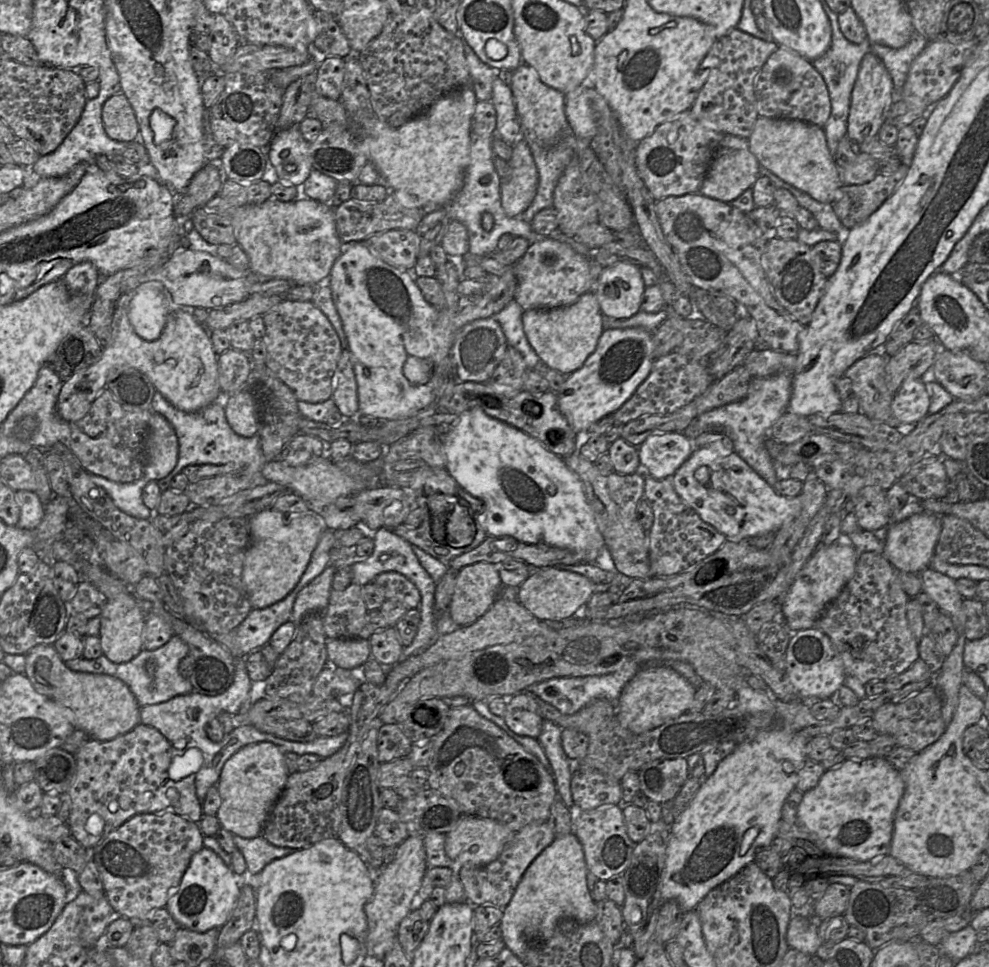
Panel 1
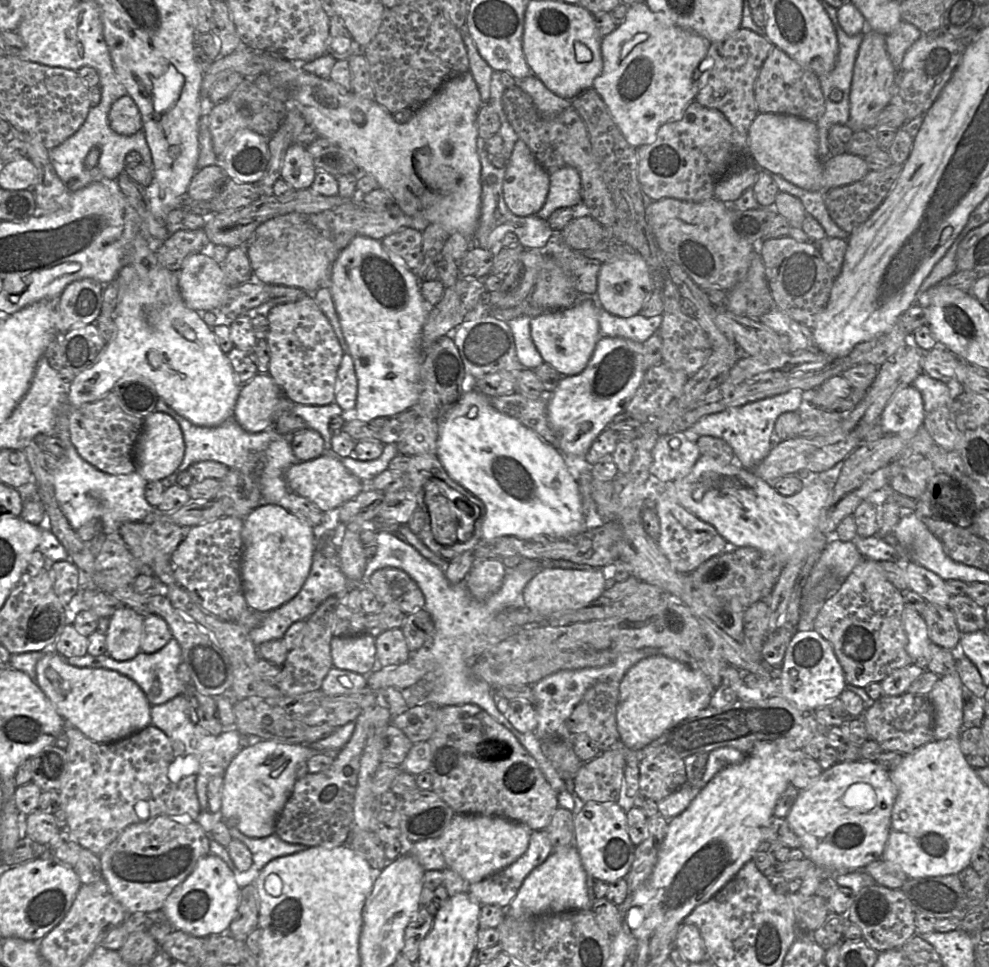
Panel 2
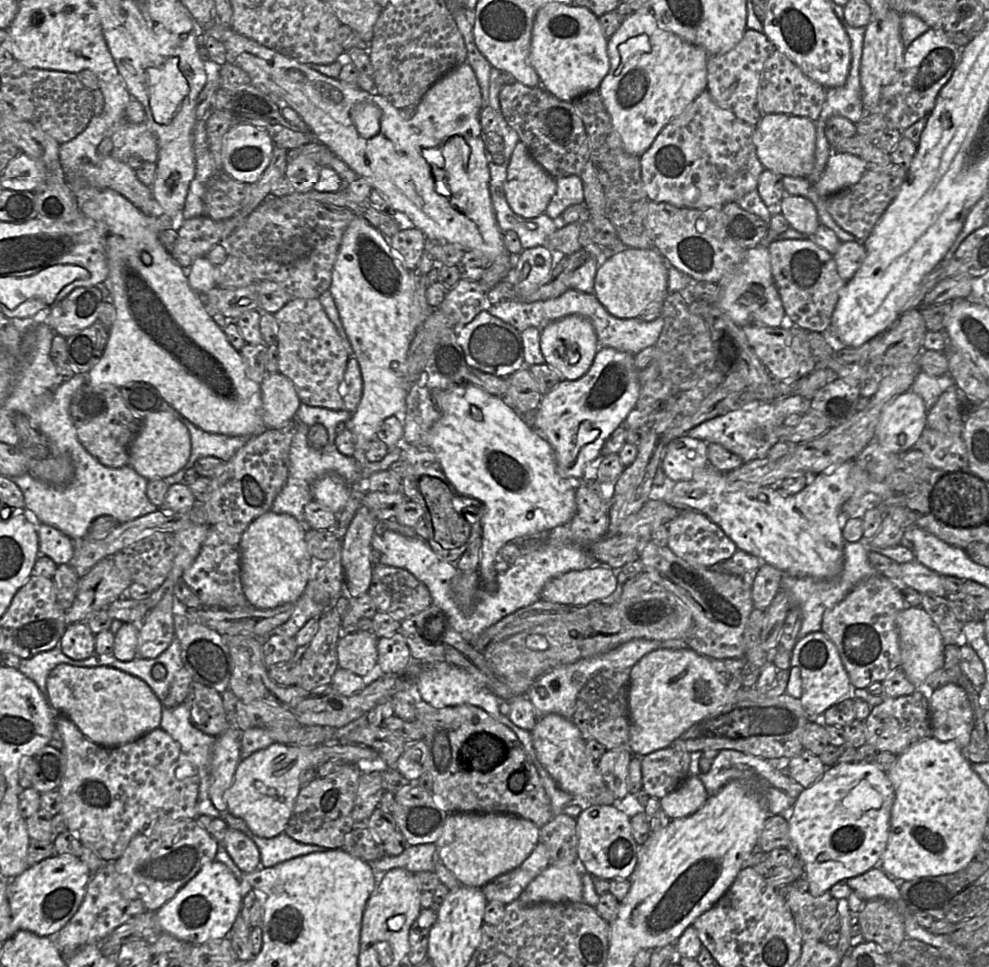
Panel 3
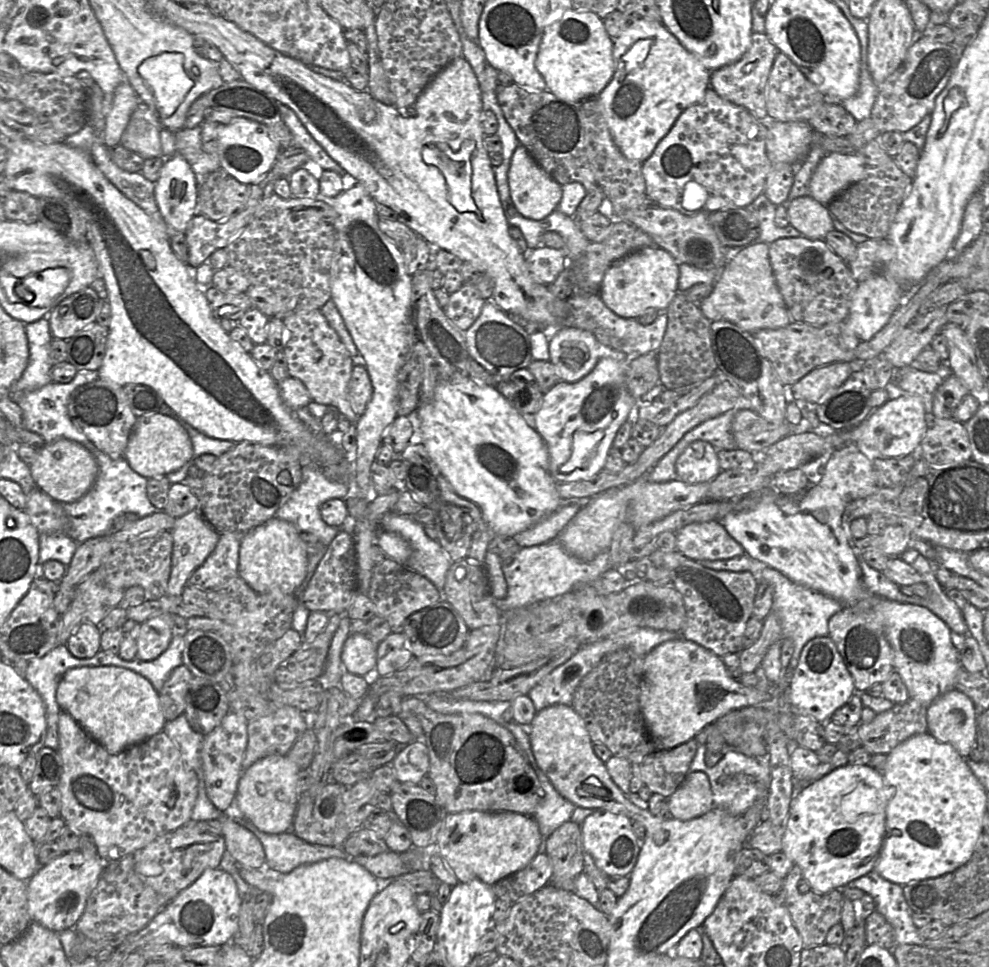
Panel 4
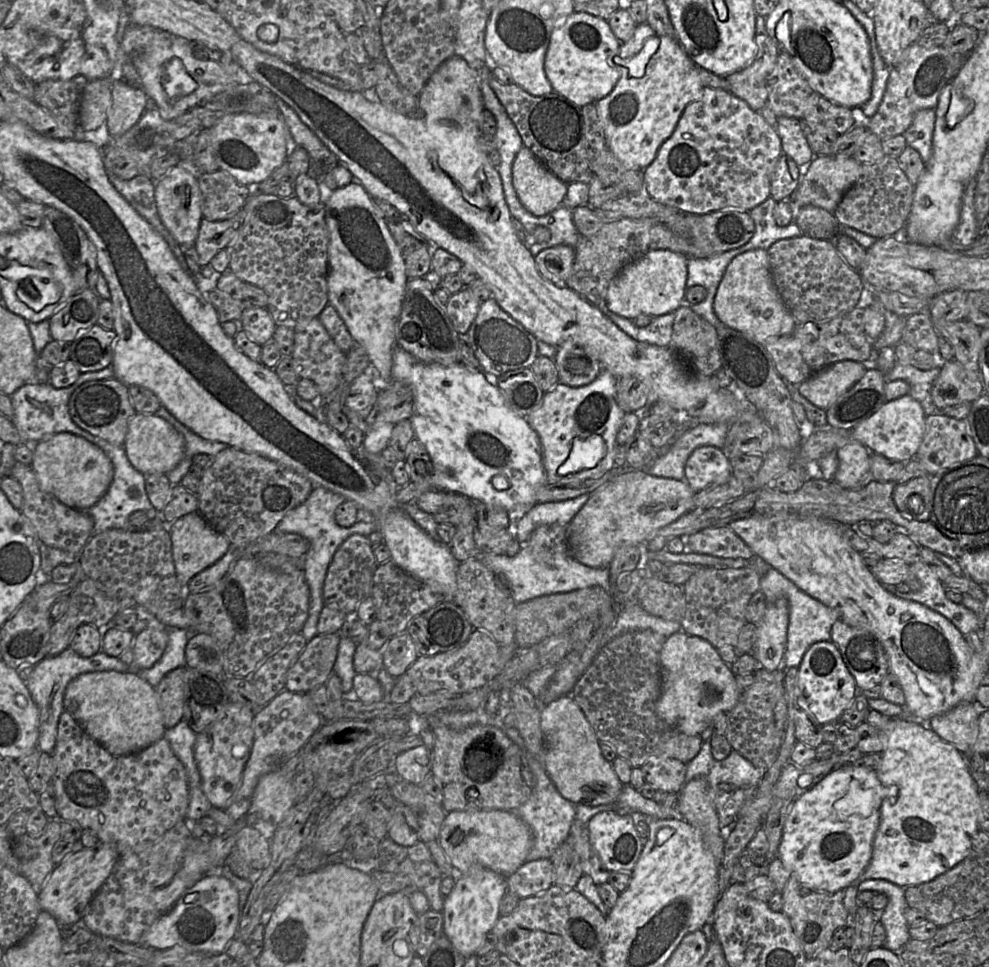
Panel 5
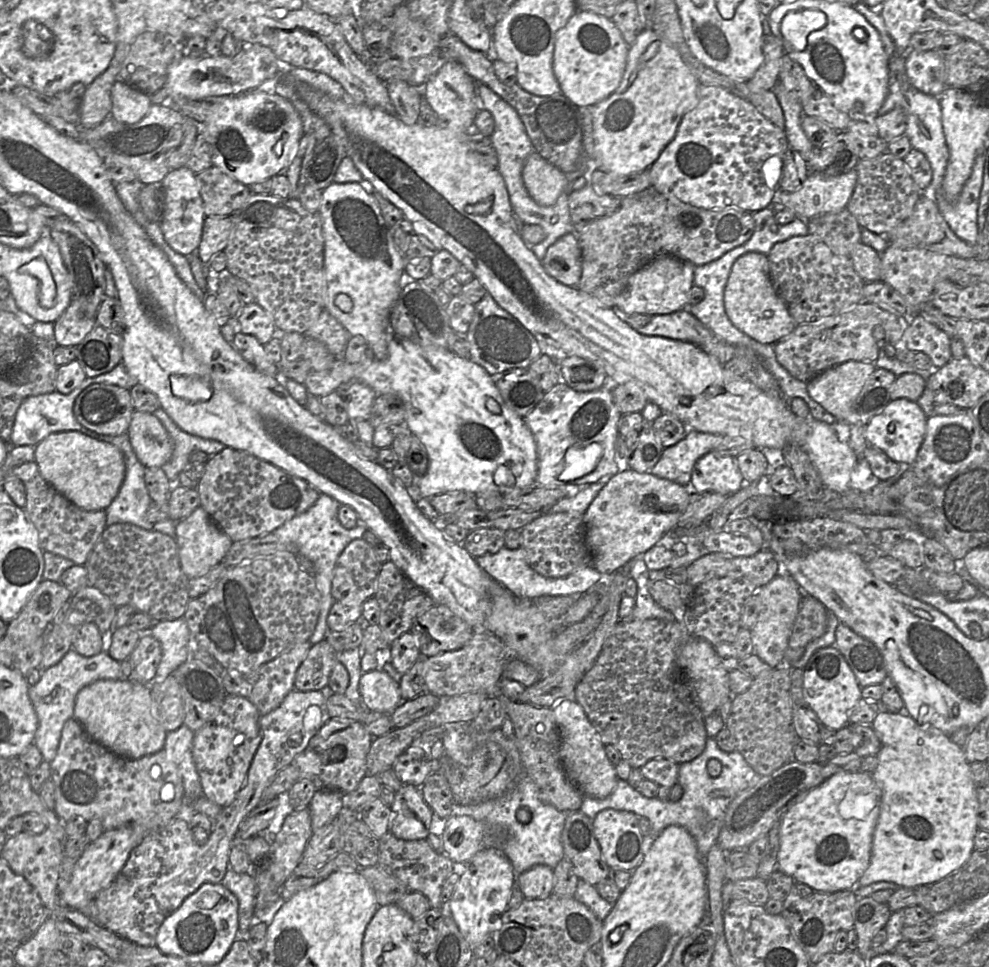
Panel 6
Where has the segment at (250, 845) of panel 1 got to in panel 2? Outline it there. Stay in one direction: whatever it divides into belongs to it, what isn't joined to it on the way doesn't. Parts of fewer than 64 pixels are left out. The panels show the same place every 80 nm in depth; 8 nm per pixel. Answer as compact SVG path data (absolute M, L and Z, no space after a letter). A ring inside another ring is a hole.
M229 825L230 834L233 839L244 843L252 853L253 864L257 870L261 870L271 860L301 852L309 846L291 844L283 841L275 833L264 838L250 838L242 834L235 826Z

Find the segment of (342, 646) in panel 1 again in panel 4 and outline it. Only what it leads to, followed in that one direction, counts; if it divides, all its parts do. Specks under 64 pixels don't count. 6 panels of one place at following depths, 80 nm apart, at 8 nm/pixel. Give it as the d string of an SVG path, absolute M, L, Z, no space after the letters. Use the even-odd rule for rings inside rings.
M351 633L344 643L341 660L345 671L364 676L377 665L377 644L366 634Z

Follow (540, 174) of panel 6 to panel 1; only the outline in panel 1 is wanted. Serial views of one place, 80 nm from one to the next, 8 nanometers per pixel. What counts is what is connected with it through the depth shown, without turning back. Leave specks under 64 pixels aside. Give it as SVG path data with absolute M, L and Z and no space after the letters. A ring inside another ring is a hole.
M520 140L513 145L512 157L508 161L511 175L501 182L501 202L509 217L519 217L533 202L537 193L539 177L532 153L526 141Z

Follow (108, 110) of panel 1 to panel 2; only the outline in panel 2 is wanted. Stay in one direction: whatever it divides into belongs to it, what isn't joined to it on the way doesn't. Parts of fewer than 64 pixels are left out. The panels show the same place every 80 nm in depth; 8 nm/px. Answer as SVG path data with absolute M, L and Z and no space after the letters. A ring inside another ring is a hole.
M129 95L117 99L108 114L110 128L117 134L131 136L142 129L138 106Z

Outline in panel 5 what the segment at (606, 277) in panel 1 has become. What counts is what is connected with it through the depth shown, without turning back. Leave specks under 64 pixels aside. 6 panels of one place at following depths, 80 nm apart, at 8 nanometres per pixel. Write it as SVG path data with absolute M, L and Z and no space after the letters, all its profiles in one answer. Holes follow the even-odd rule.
M666 249L650 250L628 263L611 281L606 296L610 311L634 320L641 314L657 317L675 312L685 303L688 257Z

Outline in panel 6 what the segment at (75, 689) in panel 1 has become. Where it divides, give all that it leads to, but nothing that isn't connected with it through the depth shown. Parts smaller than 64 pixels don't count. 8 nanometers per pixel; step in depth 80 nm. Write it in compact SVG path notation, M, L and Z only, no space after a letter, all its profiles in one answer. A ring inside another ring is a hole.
M135 680L95 681L77 694L74 718L93 740L118 756L138 759L164 748L167 731L160 721L150 685Z

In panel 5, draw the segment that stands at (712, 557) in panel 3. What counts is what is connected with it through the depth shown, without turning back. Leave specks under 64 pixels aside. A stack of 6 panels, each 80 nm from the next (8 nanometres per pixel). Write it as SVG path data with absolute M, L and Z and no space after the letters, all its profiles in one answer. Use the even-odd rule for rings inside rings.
M729 526L706 528L687 536L686 548L692 553L725 559L753 560L755 554Z

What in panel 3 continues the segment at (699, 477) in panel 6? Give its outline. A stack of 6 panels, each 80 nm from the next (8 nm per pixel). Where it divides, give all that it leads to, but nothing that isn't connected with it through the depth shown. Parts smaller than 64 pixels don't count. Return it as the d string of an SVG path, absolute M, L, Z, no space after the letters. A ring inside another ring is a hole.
M683 435L664 448L661 460L661 469L670 481L689 481L693 478L696 470L707 466L708 443Z

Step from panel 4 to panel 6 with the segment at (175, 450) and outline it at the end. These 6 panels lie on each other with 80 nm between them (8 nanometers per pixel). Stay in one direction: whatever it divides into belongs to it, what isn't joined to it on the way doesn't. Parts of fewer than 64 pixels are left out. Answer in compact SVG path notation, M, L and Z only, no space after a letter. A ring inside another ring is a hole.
M135 410L127 434L134 453L146 468L161 468L171 458L173 441L154 414Z

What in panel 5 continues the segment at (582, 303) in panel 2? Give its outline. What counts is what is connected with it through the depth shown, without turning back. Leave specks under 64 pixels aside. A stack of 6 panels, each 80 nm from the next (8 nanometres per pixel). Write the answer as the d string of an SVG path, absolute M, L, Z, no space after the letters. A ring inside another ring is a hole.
M563 342L557 347L554 361L559 381L572 387L592 383L603 370L595 357L572 342Z

